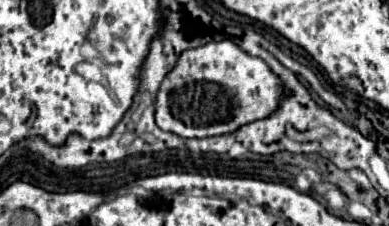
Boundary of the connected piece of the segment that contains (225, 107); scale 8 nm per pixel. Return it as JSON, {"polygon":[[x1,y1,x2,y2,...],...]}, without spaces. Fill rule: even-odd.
{"polygon":[[231,40,209,42,185,50,175,68,163,78,155,98,155,122,161,130,175,132,183,138,227,134,243,124,269,116,277,108,281,96,279,78,261,58,249,56]]}

